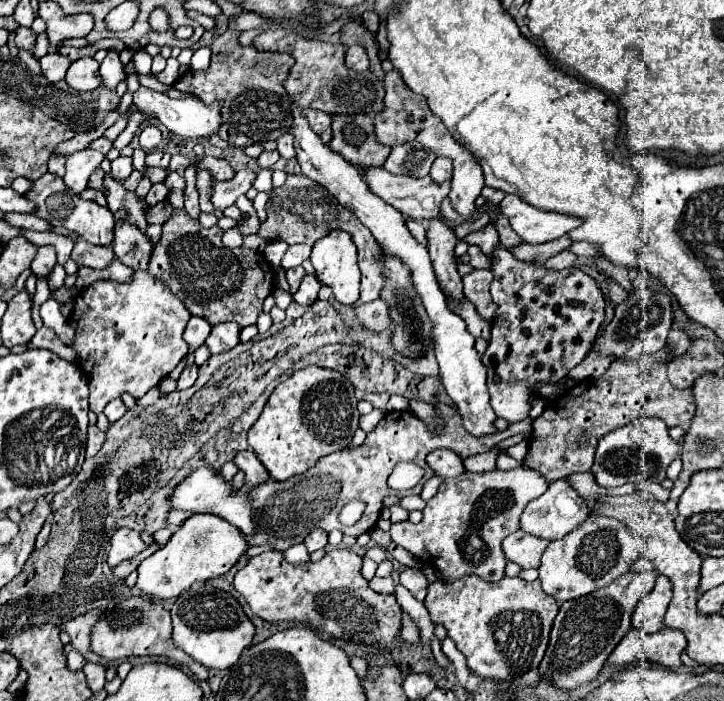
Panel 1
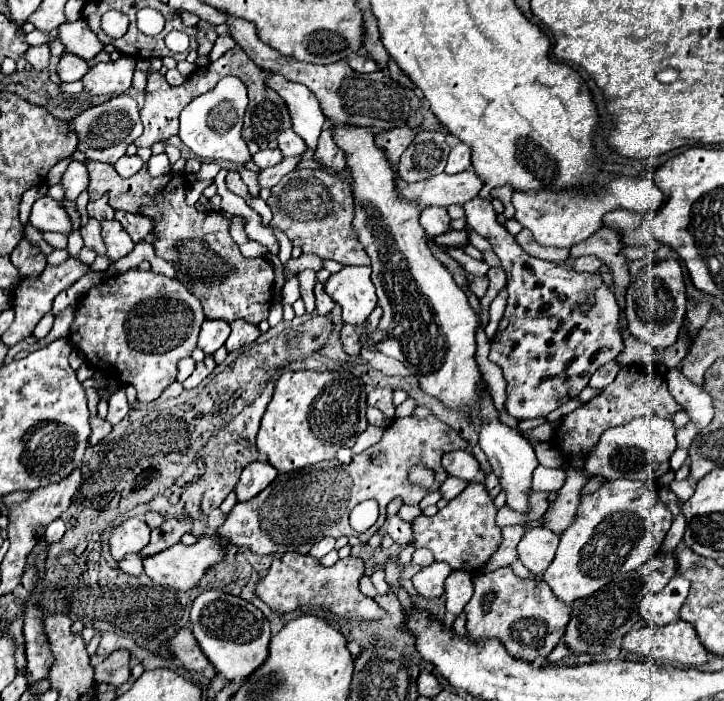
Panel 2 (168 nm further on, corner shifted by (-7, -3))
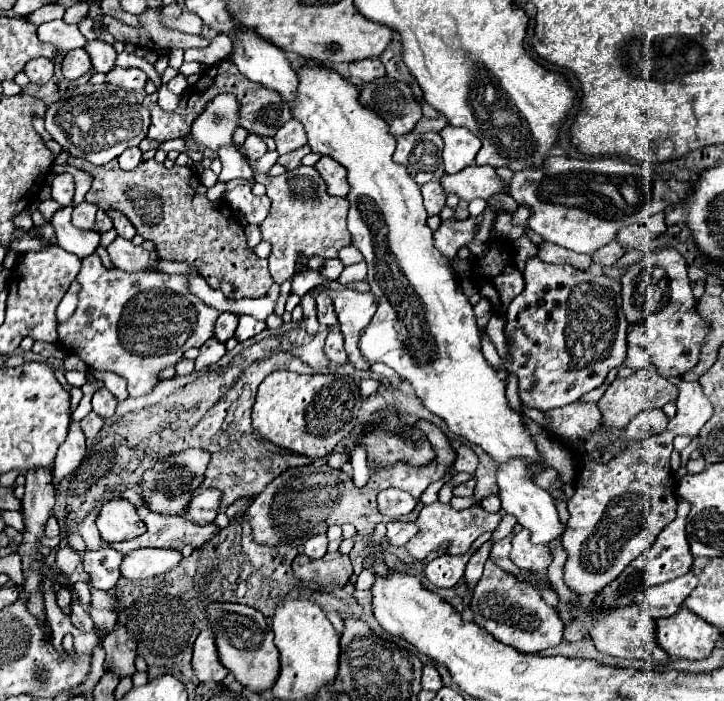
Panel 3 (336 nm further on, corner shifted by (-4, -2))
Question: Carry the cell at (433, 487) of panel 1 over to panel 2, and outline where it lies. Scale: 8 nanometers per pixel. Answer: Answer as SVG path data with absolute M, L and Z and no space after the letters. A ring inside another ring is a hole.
M449 476L440 488L442 498L449 501L460 494L468 485L469 482Z

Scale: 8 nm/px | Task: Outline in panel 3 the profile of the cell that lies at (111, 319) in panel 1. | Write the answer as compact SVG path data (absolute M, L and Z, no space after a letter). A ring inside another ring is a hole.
M91 254L89 258L83 260L83 268L81 268L81 272L77 274L77 282L79 282L79 286L81 286L77 310L73 312L71 318L67 318L65 322L59 324L59 342L61 342L63 346L67 346L69 350L73 350L87 366L97 368L97 370L109 370L109 372L115 372L115 374L119 374L121 378L125 378L131 396L143 396L143 394L151 392L151 388L159 382L159 380L157 380L157 374L159 374L163 368L167 368L167 366L179 362L185 350L189 350L189 348L201 348L201 346L203 346L209 338L213 338L213 334L215 334L215 322L217 322L219 312L213 310L213 308L209 308L209 306L205 306L205 304L189 290L189 284L187 284L185 274L175 274L175 276L171 276L171 274L161 274L161 272L137 272L137 274L127 274L127 272L123 272L123 270L117 270L117 268L107 270L107 268L103 268L101 258L99 258L97 254Z

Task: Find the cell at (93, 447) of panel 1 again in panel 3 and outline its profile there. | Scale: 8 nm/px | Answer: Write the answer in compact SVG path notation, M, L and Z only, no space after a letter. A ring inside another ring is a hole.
M89 412L89 414L81 420L81 430L85 432L87 438L93 438L93 436L101 430L101 426L103 426L103 418L97 416L95 412Z

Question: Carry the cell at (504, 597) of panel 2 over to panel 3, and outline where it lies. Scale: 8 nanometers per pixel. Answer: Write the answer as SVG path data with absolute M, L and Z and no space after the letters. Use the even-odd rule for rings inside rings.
M491 560L485 562L483 576L475 586L475 594L471 600L473 620L485 628L495 640L513 646L519 652L537 654L545 648L557 646L563 640L563 622L559 614L547 606L541 594L523 582L517 582L511 574L503 572Z

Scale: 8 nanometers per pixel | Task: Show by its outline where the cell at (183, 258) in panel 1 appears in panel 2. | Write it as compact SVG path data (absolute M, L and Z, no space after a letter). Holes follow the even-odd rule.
M86 161L86 167L90 173L88 195L92 201L106 193L114 209L140 213L154 221L154 233L158 235L158 241L154 243L156 255L172 263L176 269L176 279L198 297L206 319L222 319L228 323L234 319L244 319L254 325L268 319L274 285L274 269L270 261L242 257L238 245L228 233L228 219L216 211L200 213L196 207L186 205L184 175L166 173L150 179L144 167L134 177L124 179L112 165L106 163Z

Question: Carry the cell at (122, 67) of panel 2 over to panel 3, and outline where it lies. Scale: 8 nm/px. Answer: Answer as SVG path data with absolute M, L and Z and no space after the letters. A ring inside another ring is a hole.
M113 68L109 74L107 74L107 82L109 84L115 84L119 88L125 88L129 92L133 90L143 90L145 84L147 84L147 74L139 68Z

